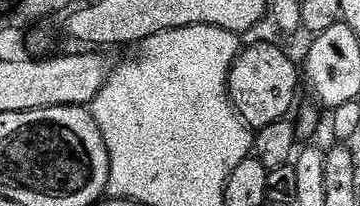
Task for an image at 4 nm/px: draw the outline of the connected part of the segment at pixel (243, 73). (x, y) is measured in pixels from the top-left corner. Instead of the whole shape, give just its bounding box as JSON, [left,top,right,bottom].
[229,41,303,131]

